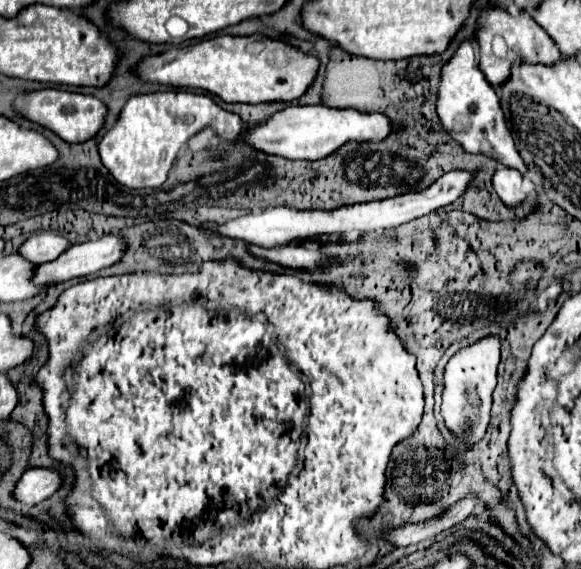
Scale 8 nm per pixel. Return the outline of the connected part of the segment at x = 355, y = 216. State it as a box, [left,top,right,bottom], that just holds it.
[211,170,473,248]

